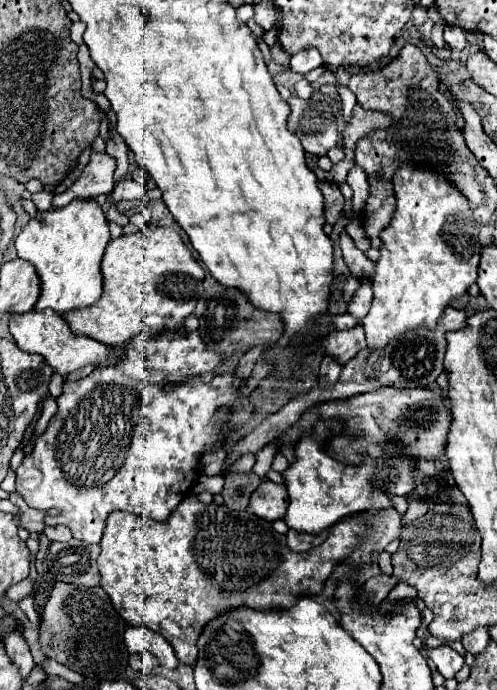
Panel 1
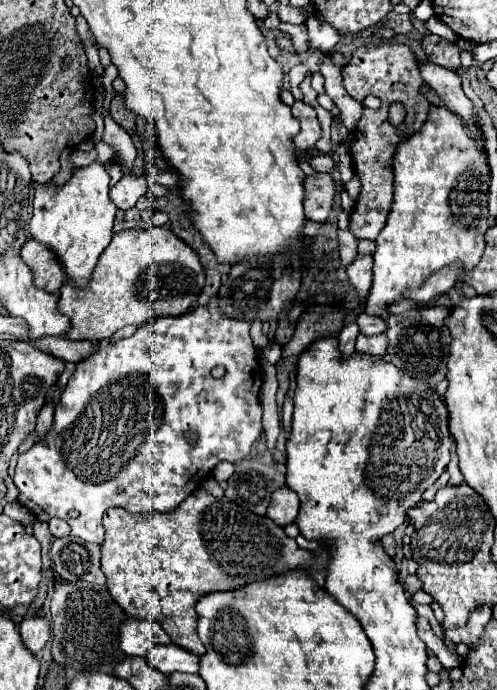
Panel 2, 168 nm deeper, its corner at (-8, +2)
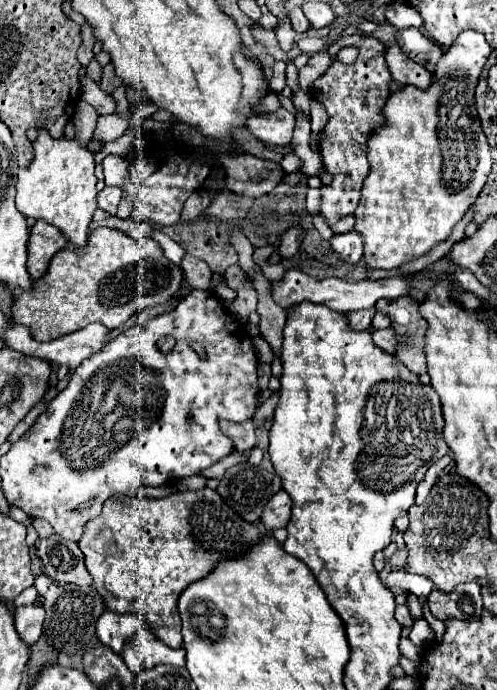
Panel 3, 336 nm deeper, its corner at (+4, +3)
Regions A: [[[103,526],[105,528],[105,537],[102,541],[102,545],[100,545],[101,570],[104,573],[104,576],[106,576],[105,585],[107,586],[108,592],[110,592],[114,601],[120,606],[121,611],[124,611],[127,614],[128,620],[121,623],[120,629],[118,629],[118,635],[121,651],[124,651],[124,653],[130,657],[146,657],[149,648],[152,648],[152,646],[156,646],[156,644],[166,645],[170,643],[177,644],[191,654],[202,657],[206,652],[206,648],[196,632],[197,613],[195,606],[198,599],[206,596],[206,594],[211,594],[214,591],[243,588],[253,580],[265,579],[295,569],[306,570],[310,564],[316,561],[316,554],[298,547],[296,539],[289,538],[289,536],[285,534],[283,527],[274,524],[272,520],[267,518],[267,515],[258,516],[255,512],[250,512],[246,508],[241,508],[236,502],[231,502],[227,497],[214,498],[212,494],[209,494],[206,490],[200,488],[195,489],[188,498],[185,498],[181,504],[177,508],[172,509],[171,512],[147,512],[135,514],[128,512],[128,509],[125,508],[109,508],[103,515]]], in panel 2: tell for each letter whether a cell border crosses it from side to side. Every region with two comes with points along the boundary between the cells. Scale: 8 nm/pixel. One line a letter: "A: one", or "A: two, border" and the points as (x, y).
A: two, border (128, 618), (155, 620), (165, 631), (171, 642)

